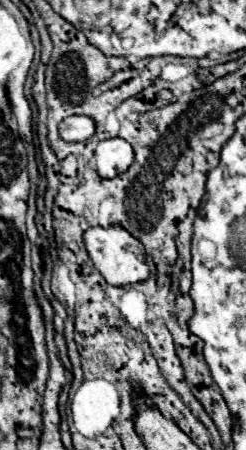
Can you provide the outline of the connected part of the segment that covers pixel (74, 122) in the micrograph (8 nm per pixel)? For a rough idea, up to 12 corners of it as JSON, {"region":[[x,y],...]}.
{"region":[[69,116],[59,124],[59,138],[83,142],[95,134],[87,116]]}

